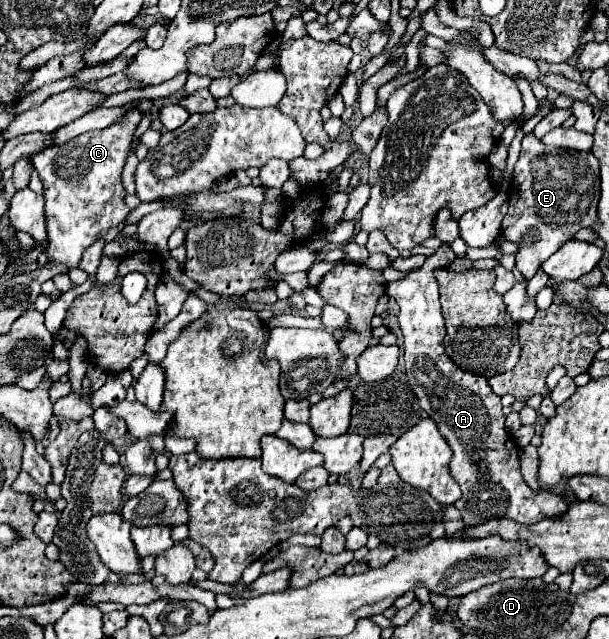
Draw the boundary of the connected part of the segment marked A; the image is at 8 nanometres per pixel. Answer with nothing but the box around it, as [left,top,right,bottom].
[386,249,566,525]

